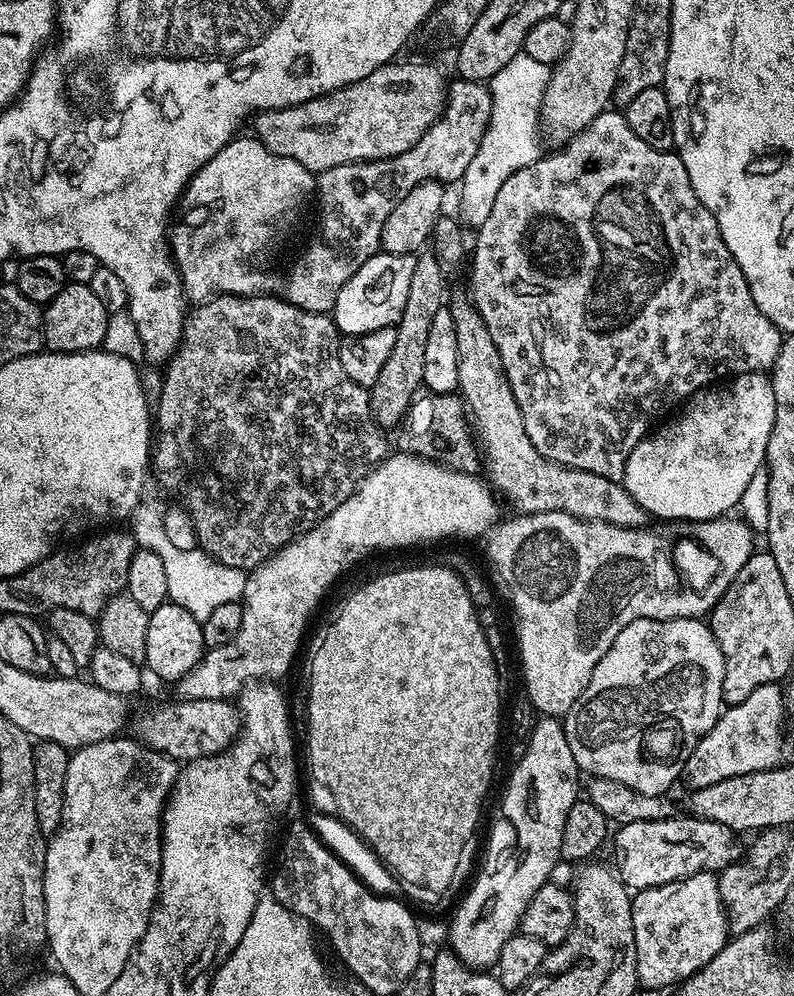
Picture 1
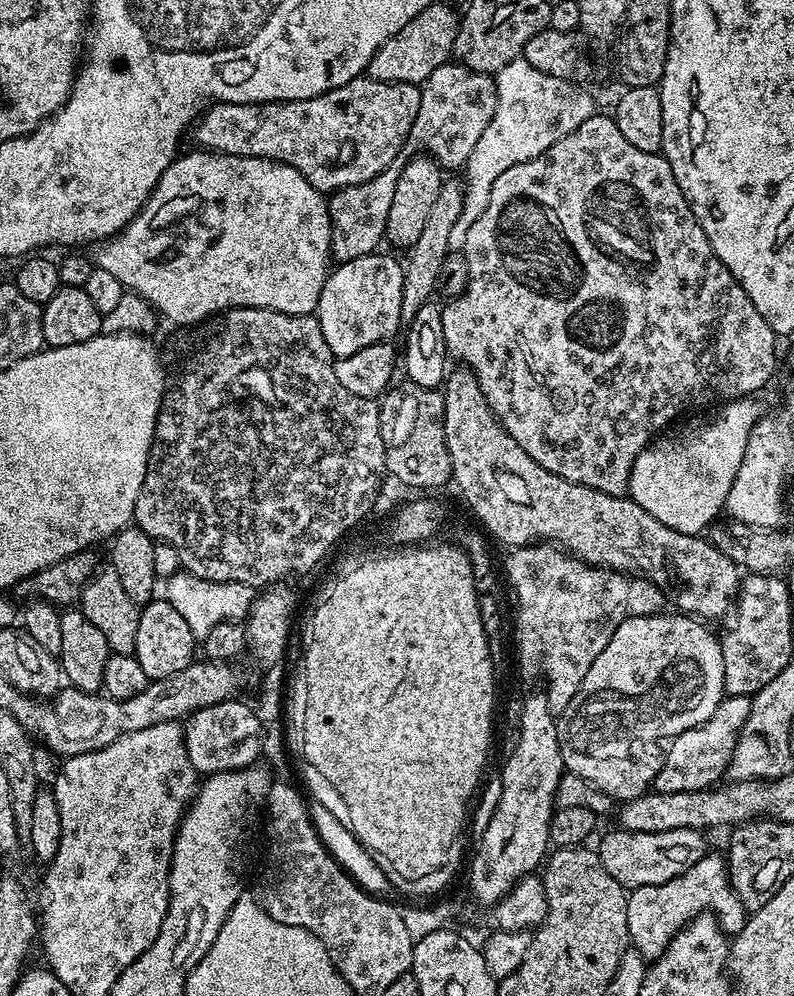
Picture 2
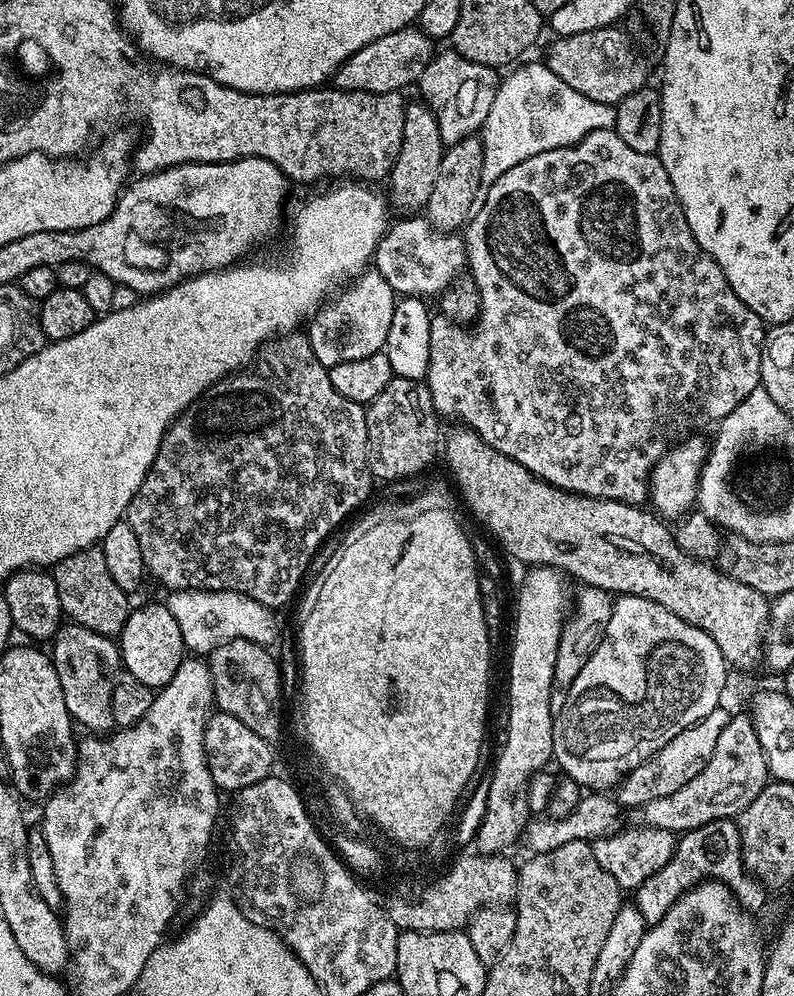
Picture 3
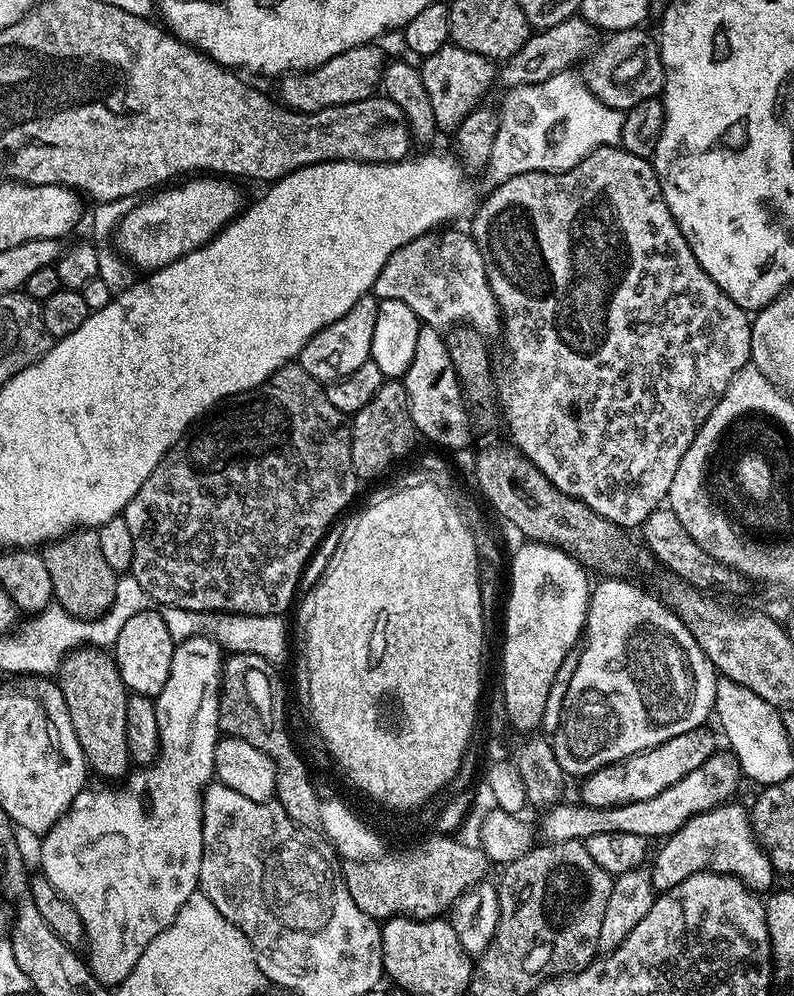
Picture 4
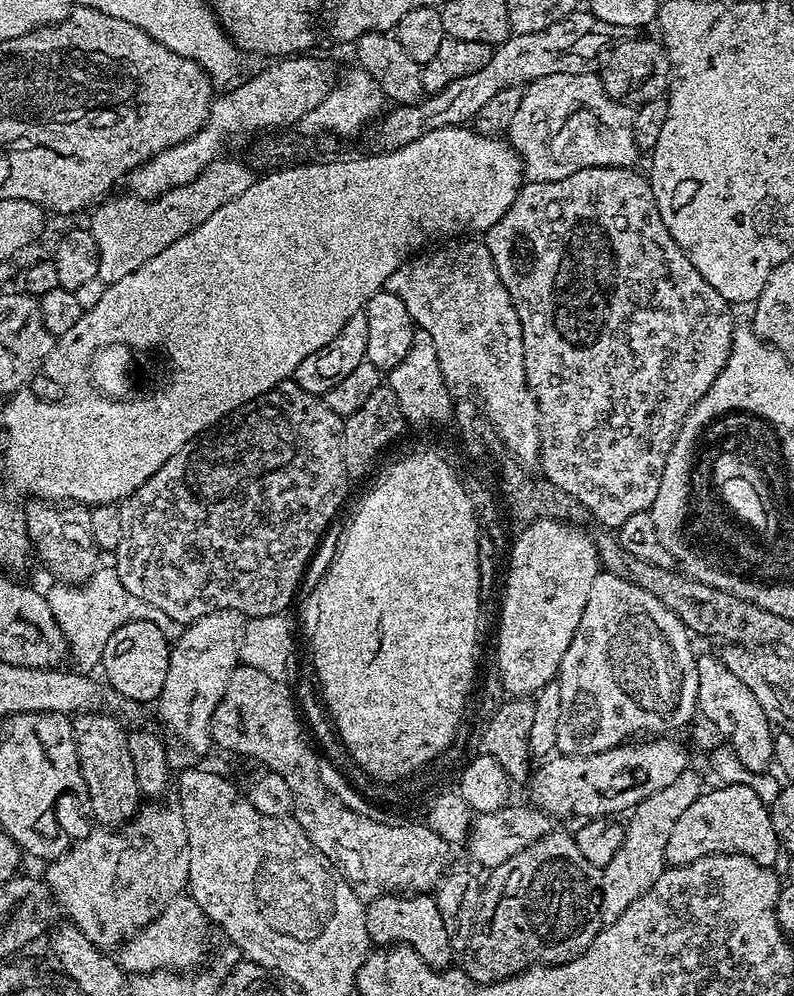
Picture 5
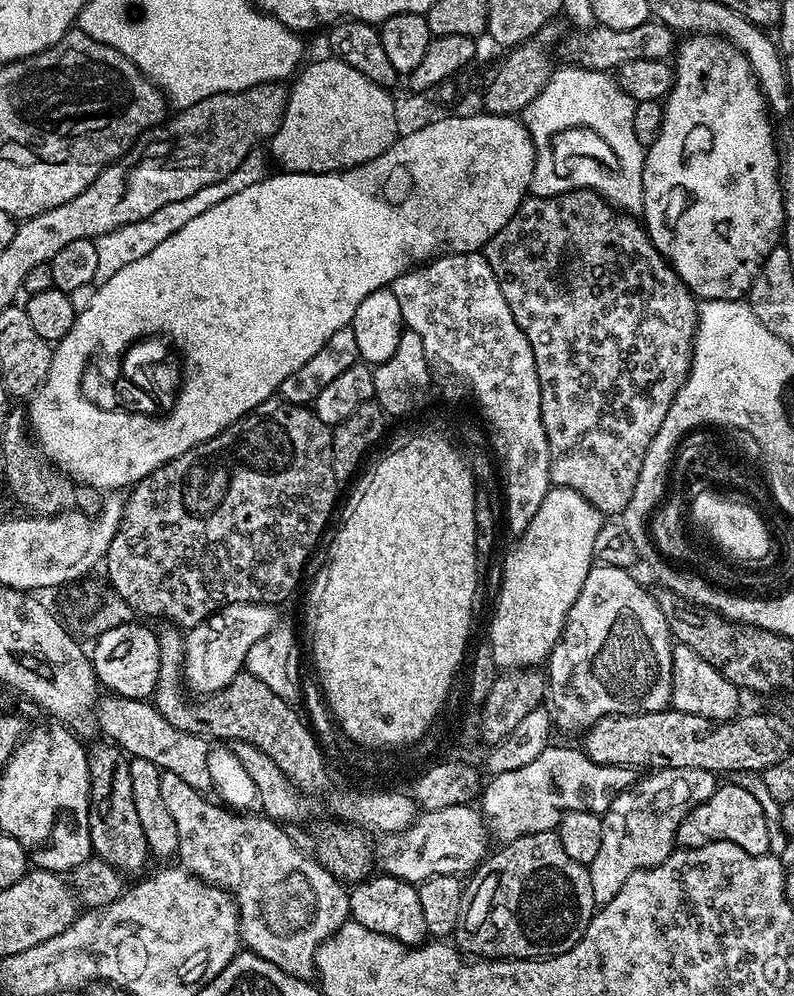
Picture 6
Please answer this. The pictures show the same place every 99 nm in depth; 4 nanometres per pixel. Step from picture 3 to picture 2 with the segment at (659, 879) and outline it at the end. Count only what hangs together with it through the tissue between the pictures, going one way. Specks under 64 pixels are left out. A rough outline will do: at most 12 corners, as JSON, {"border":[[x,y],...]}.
{"border":[[723,855],[631,889],[631,947],[655,962],[696,916],[740,932],[744,904]]}

